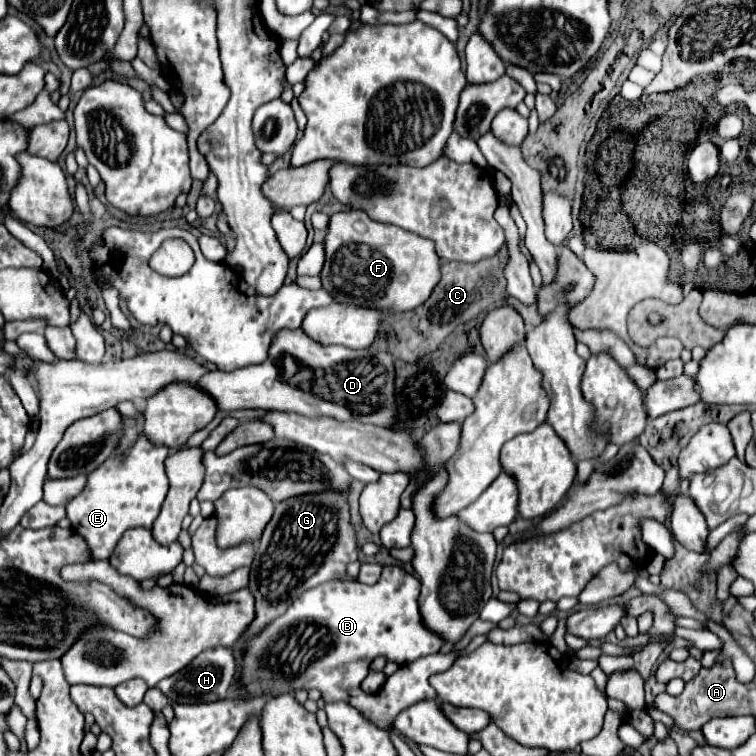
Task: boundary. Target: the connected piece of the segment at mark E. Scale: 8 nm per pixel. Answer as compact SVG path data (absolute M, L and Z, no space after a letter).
M140 435L124 457L106 459L96 471L92 471L84 491L66 505L66 517L88 541L94 559L108 559L126 529L152 527L168 493L168 477L164 473L166 457L168 449L164 445L150 445L150 441Z

